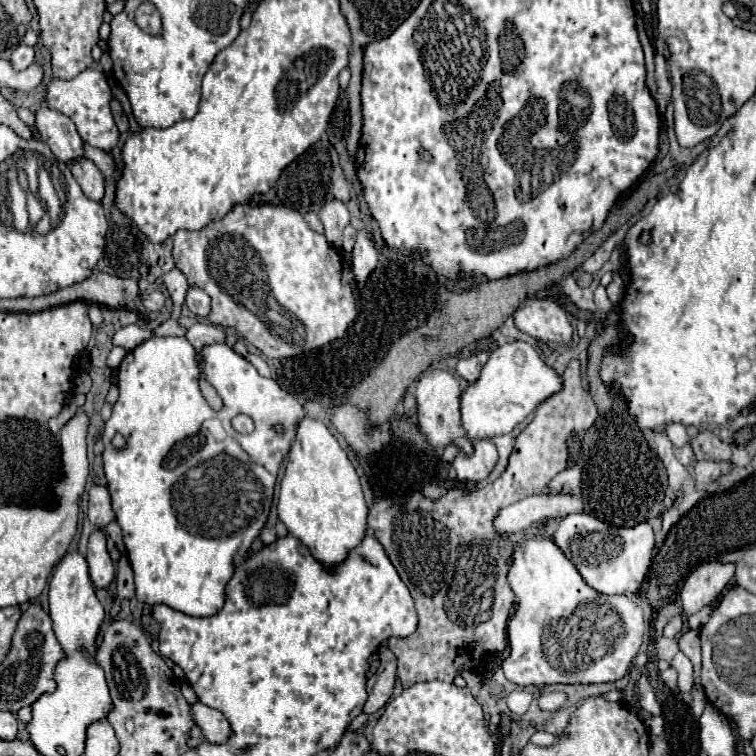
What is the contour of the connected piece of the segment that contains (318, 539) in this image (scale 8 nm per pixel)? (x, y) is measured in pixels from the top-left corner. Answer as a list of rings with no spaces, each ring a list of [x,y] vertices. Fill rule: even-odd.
[[[303,417],[295,425],[295,439],[289,449],[289,461],[285,467],[285,475],[281,479],[279,489],[279,503],[277,513],[279,519],[285,523],[291,535],[301,539],[313,557],[327,567],[341,563],[347,557],[347,551],[357,547],[367,531],[368,507],[364,498],[362,487],[353,463],[347,459],[347,453],[339,447],[337,439],[331,435],[323,421],[313,417]]]

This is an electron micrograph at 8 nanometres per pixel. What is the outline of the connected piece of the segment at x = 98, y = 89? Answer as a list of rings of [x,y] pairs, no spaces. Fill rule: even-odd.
[[[85,69],[75,79],[69,79],[69,81],[53,79],[53,83],[47,85],[47,105],[51,109],[57,109],[57,111],[65,113],[67,117],[71,117],[71,121],[75,123],[83,141],[87,141],[91,147],[97,147],[103,151],[111,151],[119,141],[119,131],[115,127],[109,103],[111,103],[111,89],[105,81],[103,71]]]

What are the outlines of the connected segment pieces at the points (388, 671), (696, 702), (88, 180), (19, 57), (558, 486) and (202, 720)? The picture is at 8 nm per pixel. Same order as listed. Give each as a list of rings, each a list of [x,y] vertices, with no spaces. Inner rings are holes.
[[[387,641],[381,645],[379,657],[381,657],[381,665],[379,665],[377,671],[381,671],[381,673],[379,673],[373,689],[369,691],[369,699],[363,707],[363,713],[367,713],[367,715],[371,715],[371,713],[379,711],[381,707],[385,707],[385,703],[389,701],[389,697],[393,693],[393,685],[395,685],[395,667],[397,667],[397,663],[395,663],[395,655],[387,647]]]
[[[693,687],[693,715],[695,717],[701,717],[701,711],[705,709],[705,695],[699,687]]]
[[[85,157],[75,159],[69,163],[69,169],[73,173],[73,177],[77,179],[77,183],[81,185],[83,193],[93,199],[93,201],[101,201],[103,197],[103,175],[97,169],[97,165]]]
[[[21,43],[21,45],[15,49],[15,53],[11,55],[11,63],[13,63],[13,67],[15,67],[17,71],[27,69],[33,61],[35,61],[35,51],[33,51],[33,47],[29,47],[29,45],[25,45],[25,43]]]
[[[580,465],[568,467],[549,483],[549,491],[552,494],[579,493],[581,489],[582,470],[582,466]]]
[[[197,701],[191,705],[191,715],[193,715],[193,723],[201,729],[203,737],[209,743],[225,743],[229,739],[231,735],[229,721],[217,709],[211,709],[201,701]]]

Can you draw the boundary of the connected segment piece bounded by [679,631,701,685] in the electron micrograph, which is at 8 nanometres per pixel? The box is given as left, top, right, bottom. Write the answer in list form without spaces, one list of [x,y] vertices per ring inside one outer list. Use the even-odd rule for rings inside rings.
[[[697,631],[683,633],[679,637],[679,647],[691,659],[694,683],[701,685],[701,645],[699,645],[699,633]]]

